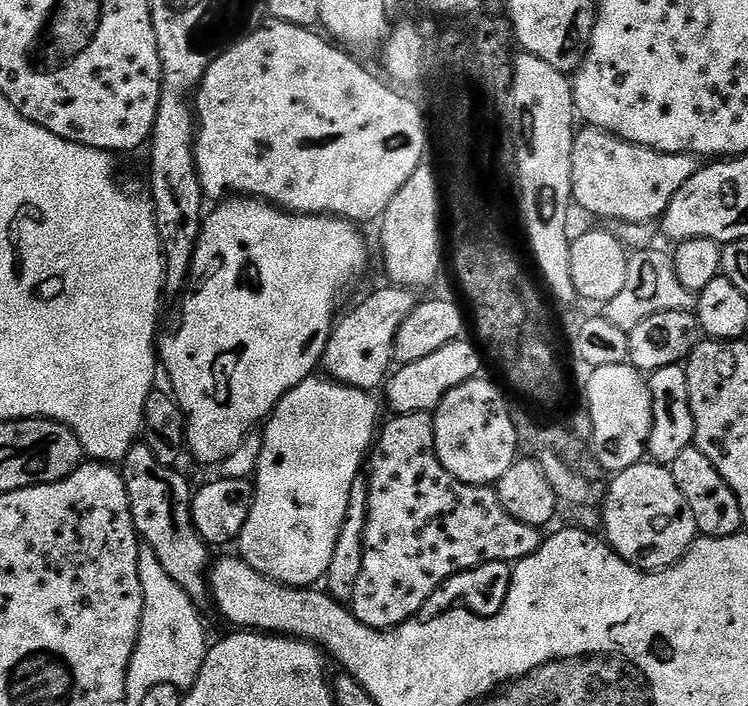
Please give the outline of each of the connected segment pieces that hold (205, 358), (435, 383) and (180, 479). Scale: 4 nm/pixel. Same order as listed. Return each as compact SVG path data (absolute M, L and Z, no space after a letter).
M228 198L223 202L215 205L216 209L212 213L210 211L203 217L203 224L201 226L201 234L196 242L196 249L193 254L193 262L189 268L189 276L187 287L182 293L182 299L180 304L180 325L176 328L176 333L173 336L168 336L159 341L158 344L158 360L164 368L168 371L168 380L172 383L170 387L171 395L174 397L177 404L180 405L181 410L184 412L184 423L186 425L186 448L196 460L201 460L204 464L216 464L216 466L223 465L226 458L230 458L230 454L234 454L234 450L238 450L238 446L242 446L242 442L253 431L252 428L256 423L259 425L261 422L267 421L268 417L272 415L272 411L278 406L278 402L285 396L290 390L294 390L294 386L298 386L309 376L313 375L321 367L324 359L324 351L328 345L328 339L332 336L332 330L334 327L334 321L337 319L338 311L336 312L336 302L338 296L352 284L352 279L363 270L368 264L368 248L364 245L364 236L359 232L357 225L350 220L342 220L338 216L330 216L327 214L297 214L295 212L286 212L283 208L277 208L276 205L267 203L263 200L255 198Z
M461 338L442 346L442 350L434 350L434 354L429 354L418 362L399 365L387 377L382 388L389 406L393 408L391 411L397 416L405 416L411 412L431 413L440 405L442 398L446 398L446 394L454 390L454 386L462 386L462 382L477 379L481 375L482 352L475 343L473 344L468 338Z
M137 442L122 462L122 475L130 498L137 536L147 548L158 554L158 562L162 562L166 574L170 574L170 578L174 578L174 582L178 582L178 586L186 590L188 597L200 606L210 596L210 548L198 534L192 521L193 489L188 489L187 478L176 471L180 470L158 462L158 458L154 458L148 445L143 442Z

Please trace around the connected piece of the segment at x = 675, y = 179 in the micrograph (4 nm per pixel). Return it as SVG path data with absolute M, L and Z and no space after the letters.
M584 126L577 131L574 142L572 198L577 209L585 208L590 215L601 216L604 220L620 220L623 225L656 222L663 217L674 194L682 190L686 181L694 178L694 174L701 166L701 161L697 157L650 150L646 146L620 140L610 132L603 132L601 128Z

